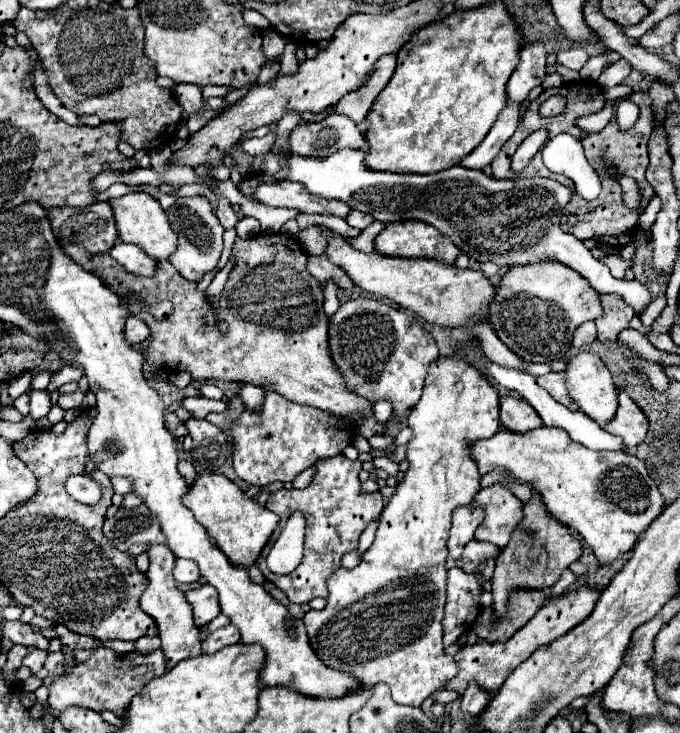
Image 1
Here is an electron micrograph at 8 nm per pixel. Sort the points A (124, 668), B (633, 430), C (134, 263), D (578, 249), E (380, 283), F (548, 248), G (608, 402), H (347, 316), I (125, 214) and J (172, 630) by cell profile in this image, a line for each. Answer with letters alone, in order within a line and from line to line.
A
B
C
D F
E
G
H
I
J

